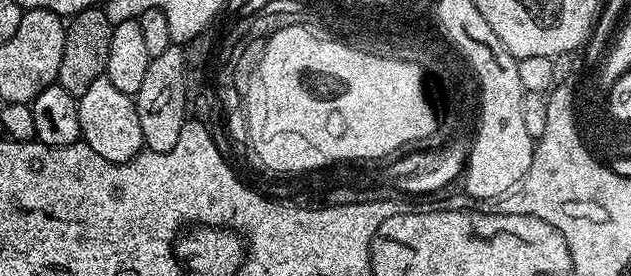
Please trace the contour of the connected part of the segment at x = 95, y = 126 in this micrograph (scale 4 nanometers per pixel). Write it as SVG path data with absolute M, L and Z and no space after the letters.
M106 77L95 79L95 83L91 83L87 91L83 91L83 95L77 98L77 110L81 137L91 147L91 151L103 155L103 159L123 163L142 152L145 140L143 127L139 127L137 102L130 94L114 87Z

